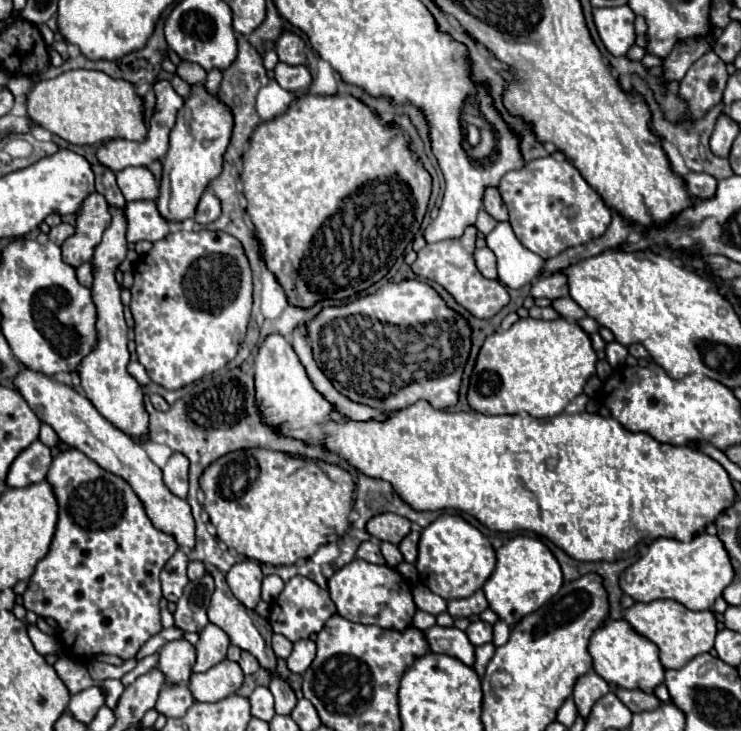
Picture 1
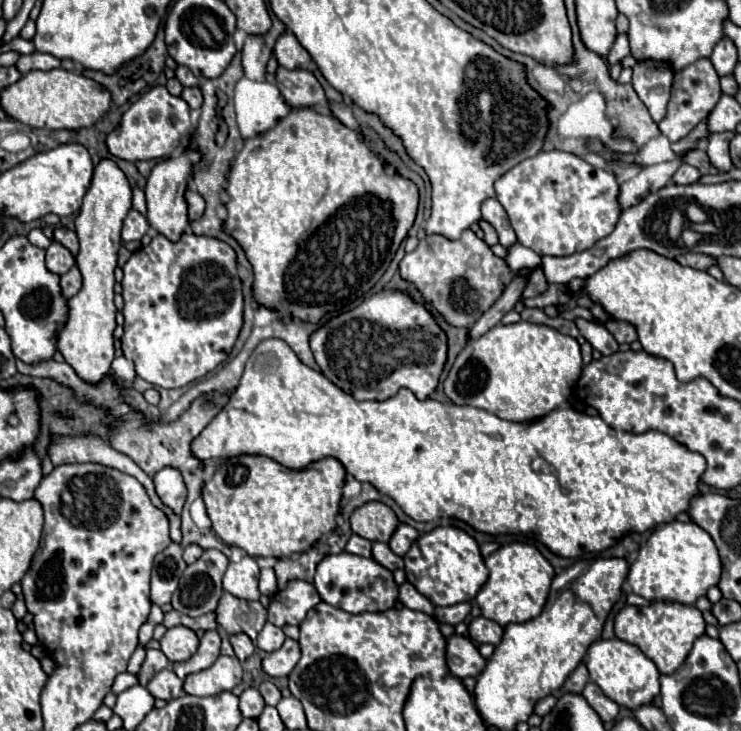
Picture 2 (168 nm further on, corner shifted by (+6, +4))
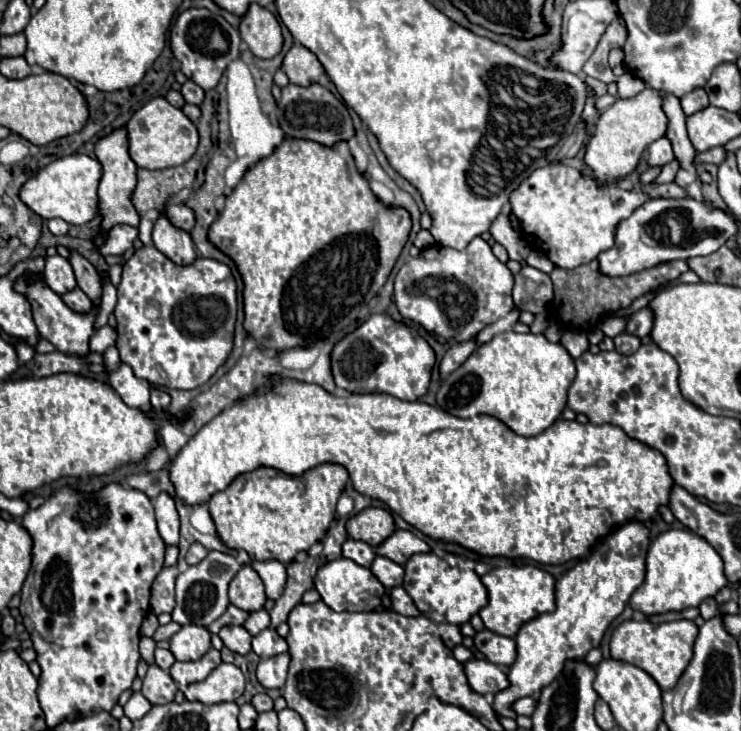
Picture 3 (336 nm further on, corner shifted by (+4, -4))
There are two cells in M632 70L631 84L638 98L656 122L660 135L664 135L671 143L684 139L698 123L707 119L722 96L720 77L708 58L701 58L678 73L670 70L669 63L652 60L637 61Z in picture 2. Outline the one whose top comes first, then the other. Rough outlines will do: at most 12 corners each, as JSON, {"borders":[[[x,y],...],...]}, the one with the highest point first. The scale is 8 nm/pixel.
{"borders":[[[708,58],[675,73],[660,135],[679,142],[722,96]],[[637,61],[631,84],[652,120],[667,114],[675,73]]]}

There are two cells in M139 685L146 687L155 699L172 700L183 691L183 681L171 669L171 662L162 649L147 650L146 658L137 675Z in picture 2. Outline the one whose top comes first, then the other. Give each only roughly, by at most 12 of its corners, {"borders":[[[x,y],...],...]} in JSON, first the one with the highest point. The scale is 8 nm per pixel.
{"borders":[[[148,649],[137,675],[145,687],[154,674],[171,662],[162,649]],[[171,667],[154,674],[145,687],[166,701],[184,693]]]}

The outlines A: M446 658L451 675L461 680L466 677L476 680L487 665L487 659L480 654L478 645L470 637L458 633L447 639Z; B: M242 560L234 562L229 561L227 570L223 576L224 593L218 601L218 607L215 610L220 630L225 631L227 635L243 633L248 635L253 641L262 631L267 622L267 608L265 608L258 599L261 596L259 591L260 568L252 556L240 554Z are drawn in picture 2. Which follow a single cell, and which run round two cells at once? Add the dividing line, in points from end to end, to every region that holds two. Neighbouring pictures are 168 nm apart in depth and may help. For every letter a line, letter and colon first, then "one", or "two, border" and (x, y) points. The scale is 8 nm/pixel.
A: one
B: two, border (224, 591), (242, 599), (257, 601)

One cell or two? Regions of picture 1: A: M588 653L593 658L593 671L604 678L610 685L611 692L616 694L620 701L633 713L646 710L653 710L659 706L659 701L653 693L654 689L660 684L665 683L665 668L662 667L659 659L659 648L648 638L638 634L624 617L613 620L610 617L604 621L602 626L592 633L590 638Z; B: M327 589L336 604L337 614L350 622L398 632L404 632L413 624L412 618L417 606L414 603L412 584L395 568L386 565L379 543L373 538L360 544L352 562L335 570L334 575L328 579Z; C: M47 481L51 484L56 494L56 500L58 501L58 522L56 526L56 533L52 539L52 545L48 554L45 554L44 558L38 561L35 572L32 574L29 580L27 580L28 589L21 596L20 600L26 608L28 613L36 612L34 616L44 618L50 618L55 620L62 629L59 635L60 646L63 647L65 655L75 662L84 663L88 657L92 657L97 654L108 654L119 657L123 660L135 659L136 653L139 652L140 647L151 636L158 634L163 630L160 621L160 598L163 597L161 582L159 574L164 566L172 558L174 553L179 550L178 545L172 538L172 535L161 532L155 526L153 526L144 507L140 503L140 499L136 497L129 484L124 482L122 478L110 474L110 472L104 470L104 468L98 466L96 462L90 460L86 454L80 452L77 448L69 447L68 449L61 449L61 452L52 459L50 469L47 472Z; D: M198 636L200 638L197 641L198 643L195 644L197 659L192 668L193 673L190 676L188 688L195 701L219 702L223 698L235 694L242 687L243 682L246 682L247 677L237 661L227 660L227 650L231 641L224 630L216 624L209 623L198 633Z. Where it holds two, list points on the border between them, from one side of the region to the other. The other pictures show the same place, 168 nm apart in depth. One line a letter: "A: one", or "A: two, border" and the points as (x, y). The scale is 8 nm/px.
A: two, border (610, 685), (626, 688), (639, 687), (652, 693)
B: two, border (356, 557), (372, 563), (385, 565)
C: one
D: two, border (226, 659), (222, 659), (204, 671), (193, 672)

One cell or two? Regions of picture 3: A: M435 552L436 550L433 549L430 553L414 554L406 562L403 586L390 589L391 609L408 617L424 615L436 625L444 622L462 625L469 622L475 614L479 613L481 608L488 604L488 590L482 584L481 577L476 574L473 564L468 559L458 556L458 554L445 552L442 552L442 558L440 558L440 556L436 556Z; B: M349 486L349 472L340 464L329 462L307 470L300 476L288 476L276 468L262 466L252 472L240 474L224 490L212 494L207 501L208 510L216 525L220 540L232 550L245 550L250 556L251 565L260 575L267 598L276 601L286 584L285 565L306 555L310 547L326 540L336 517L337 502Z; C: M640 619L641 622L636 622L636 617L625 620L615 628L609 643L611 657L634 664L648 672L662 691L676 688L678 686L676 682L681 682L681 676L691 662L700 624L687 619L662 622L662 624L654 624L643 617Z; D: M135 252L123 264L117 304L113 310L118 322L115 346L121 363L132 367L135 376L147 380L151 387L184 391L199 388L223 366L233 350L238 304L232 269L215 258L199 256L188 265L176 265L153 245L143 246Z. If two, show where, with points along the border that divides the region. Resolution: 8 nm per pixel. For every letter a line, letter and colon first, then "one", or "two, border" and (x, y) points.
A: two, border (403, 586), (403, 589), (421, 614)
B: two, border (251, 561), (276, 559), (284, 565)
C: one
D: one

